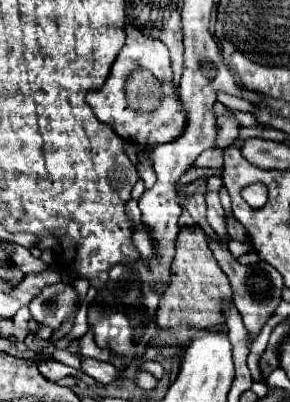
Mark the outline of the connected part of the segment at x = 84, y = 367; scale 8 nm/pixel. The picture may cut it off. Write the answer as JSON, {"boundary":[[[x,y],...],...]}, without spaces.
{"boundary":[[[81,359],[81,367],[79,367],[81,373],[93,377],[95,381],[99,383],[111,383],[115,381],[115,369],[105,363],[105,361],[97,361],[97,359]]]}

